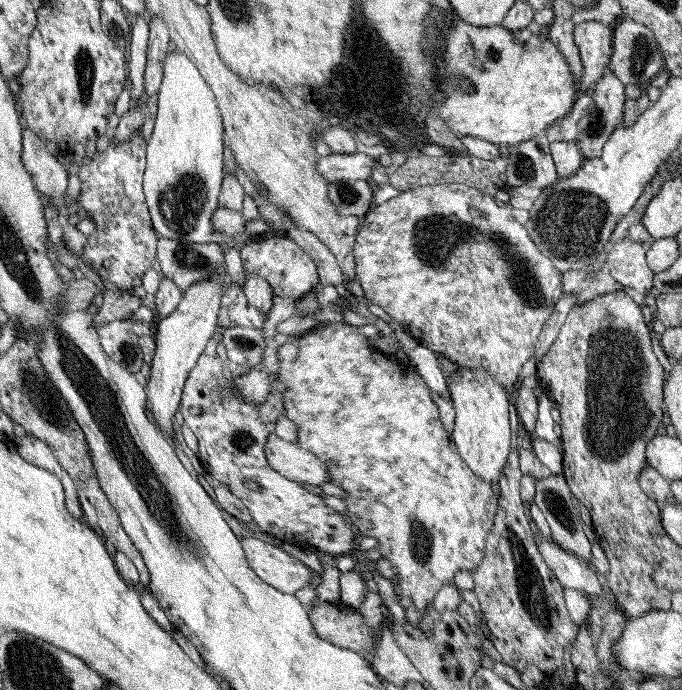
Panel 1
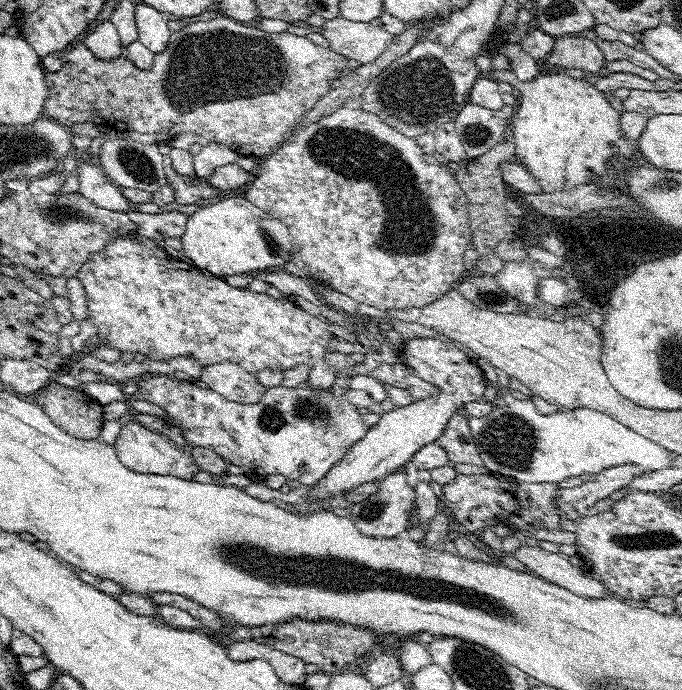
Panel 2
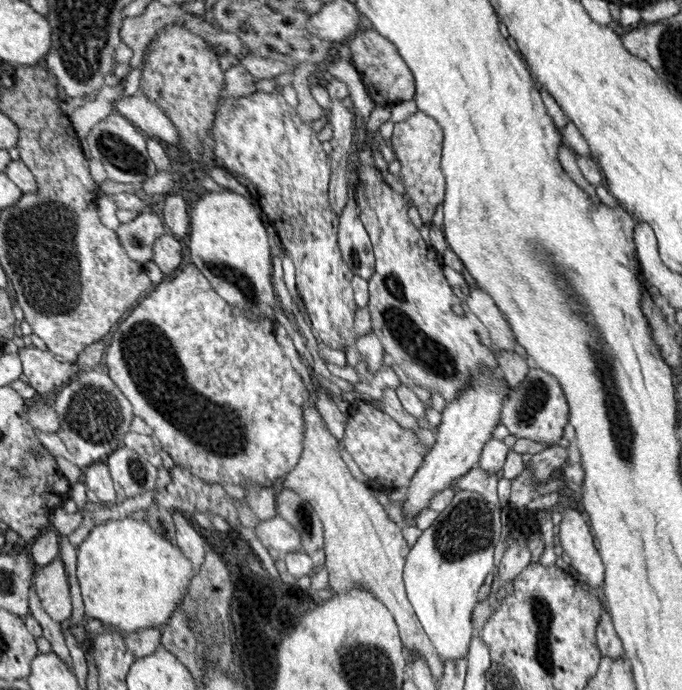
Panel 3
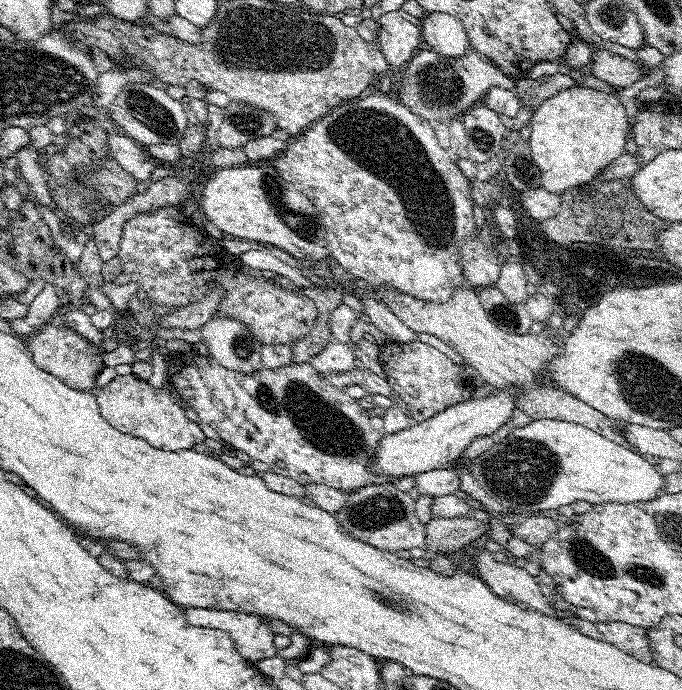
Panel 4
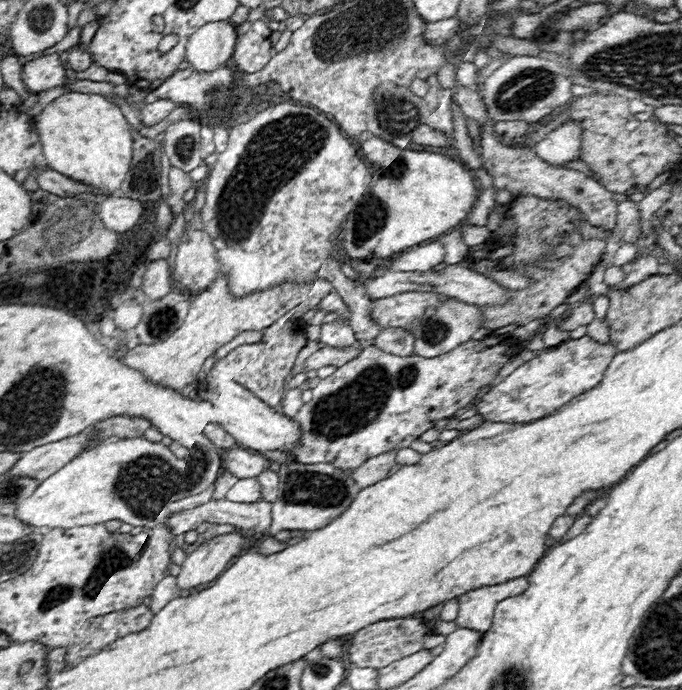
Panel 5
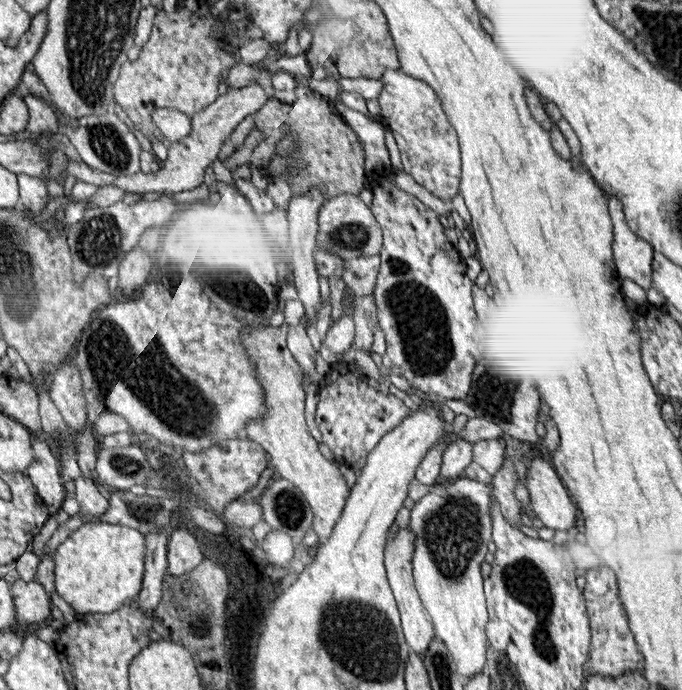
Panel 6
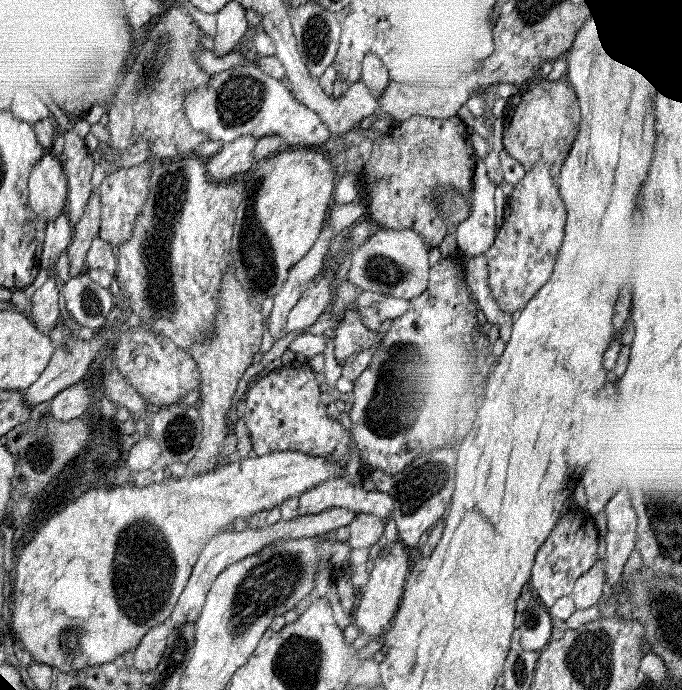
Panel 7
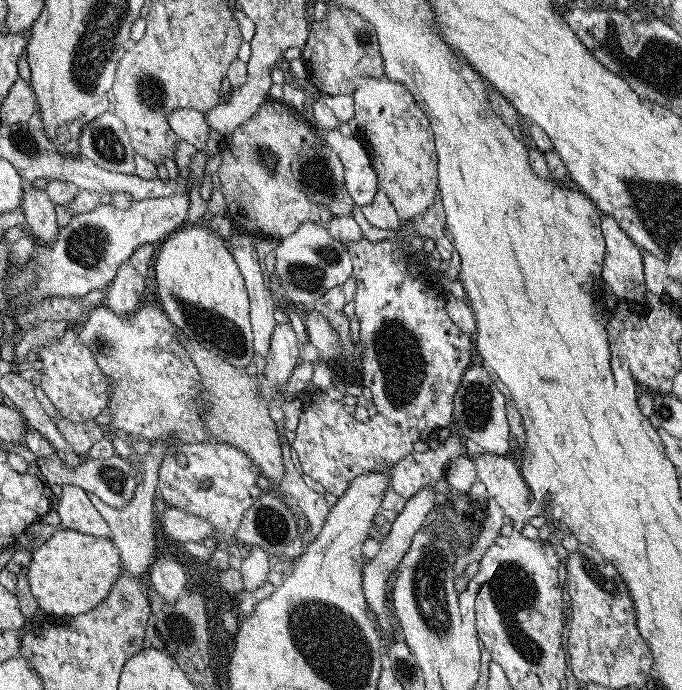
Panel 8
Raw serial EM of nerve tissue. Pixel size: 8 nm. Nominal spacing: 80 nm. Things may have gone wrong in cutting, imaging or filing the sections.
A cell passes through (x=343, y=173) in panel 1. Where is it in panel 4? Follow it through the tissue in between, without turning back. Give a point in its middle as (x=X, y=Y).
(x=513, y=283)

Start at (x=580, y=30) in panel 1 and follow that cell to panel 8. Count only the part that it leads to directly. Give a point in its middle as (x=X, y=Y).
(x=3, y=605)

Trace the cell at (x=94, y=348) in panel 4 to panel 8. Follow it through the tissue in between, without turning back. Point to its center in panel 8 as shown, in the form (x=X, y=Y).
(x=344, y=46)

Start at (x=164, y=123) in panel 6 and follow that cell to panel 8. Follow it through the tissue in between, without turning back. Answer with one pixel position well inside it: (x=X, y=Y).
(x=190, y=125)

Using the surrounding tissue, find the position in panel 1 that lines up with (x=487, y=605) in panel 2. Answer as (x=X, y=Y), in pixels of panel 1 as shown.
(x=18, y=259)

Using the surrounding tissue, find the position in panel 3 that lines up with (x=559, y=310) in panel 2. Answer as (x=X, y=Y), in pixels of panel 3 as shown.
(x=323, y=568)

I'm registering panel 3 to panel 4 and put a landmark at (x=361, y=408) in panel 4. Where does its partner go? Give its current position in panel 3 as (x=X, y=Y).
(x=409, y=385)

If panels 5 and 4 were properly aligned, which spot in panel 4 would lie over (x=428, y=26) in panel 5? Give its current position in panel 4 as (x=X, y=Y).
(x=205, y=31)

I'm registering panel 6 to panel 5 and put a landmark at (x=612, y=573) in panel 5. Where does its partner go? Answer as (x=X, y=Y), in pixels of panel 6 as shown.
(x=622, y=104)

